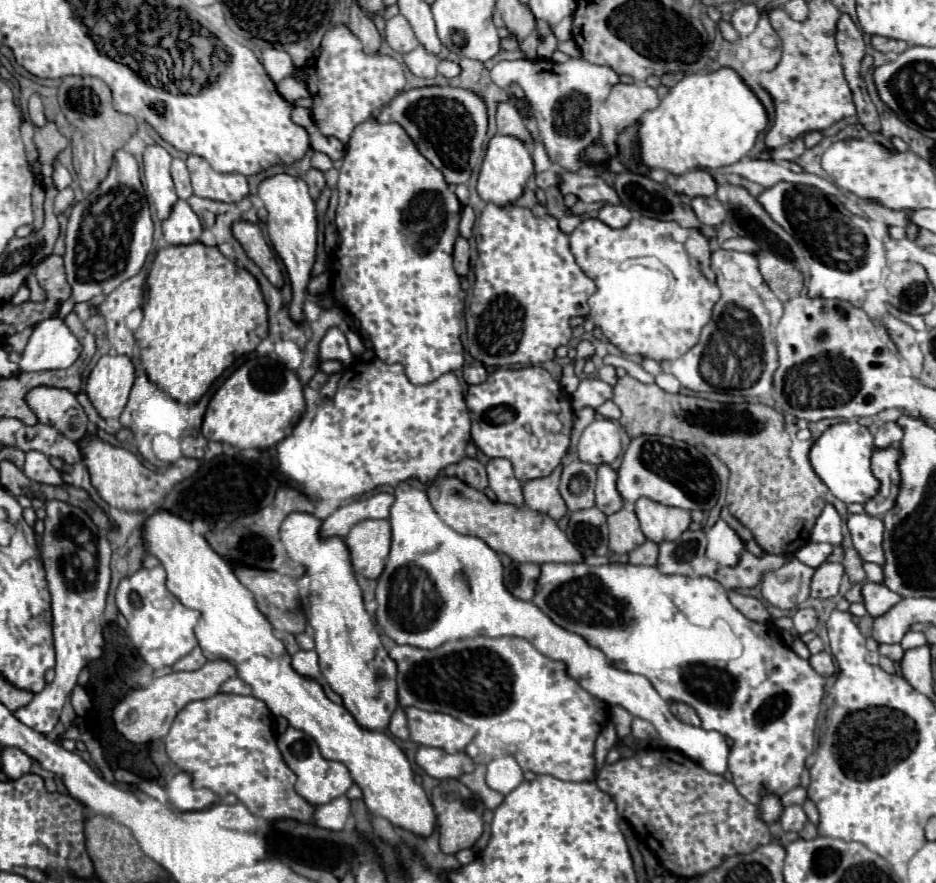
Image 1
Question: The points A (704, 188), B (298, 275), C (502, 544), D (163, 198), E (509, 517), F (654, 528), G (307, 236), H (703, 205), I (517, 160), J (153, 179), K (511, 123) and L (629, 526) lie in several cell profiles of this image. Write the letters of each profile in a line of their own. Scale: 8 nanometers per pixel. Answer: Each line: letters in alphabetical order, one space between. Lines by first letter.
A
B G
C E
D J
F
H
I
K
L

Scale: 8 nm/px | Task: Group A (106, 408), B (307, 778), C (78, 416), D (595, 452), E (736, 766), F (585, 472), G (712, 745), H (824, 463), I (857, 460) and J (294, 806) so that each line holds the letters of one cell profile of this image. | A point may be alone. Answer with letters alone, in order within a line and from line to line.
A
B
C
D
E
F
G
H I
J

